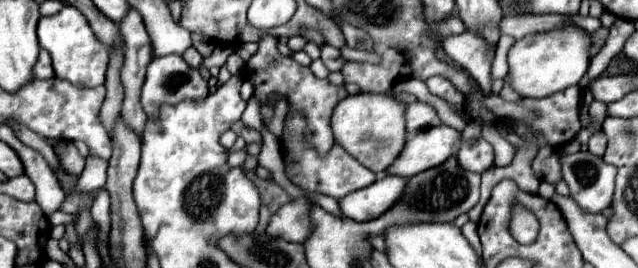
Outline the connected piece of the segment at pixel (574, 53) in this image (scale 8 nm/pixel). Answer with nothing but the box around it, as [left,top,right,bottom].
[508,29,590,99]

